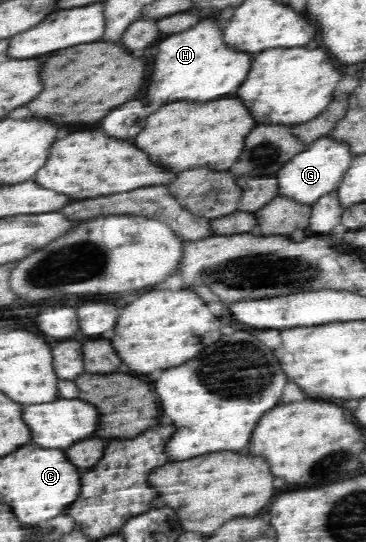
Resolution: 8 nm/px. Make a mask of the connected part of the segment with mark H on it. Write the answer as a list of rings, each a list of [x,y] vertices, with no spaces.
[[[212,17],[202,18],[190,30],[156,40],[160,44],[152,58],[150,76],[144,86],[146,100],[160,100],[162,104],[190,100],[204,104],[234,94],[246,78],[253,56],[230,51],[222,41],[222,29],[214,26],[213,20]]]

